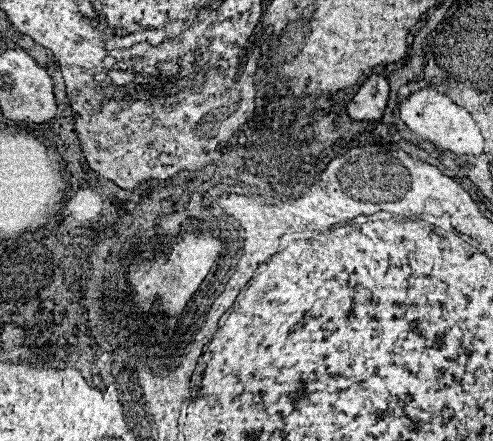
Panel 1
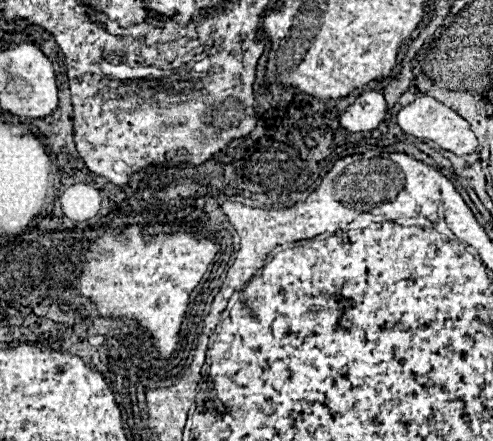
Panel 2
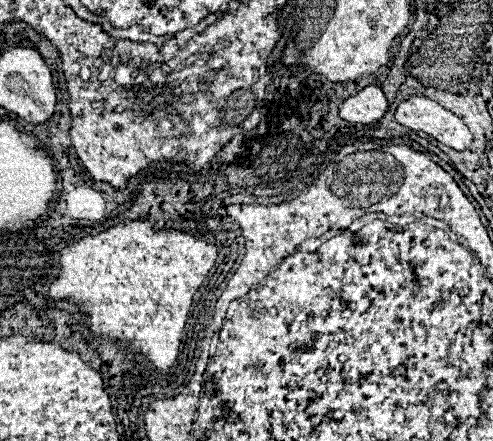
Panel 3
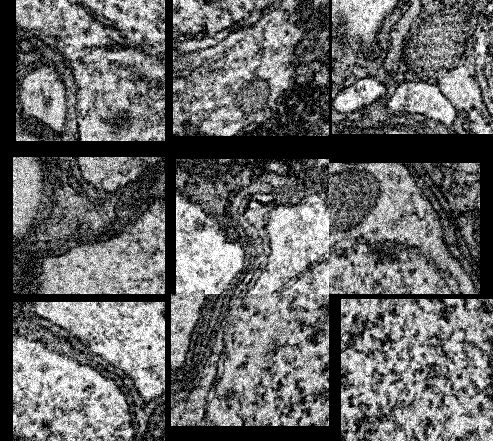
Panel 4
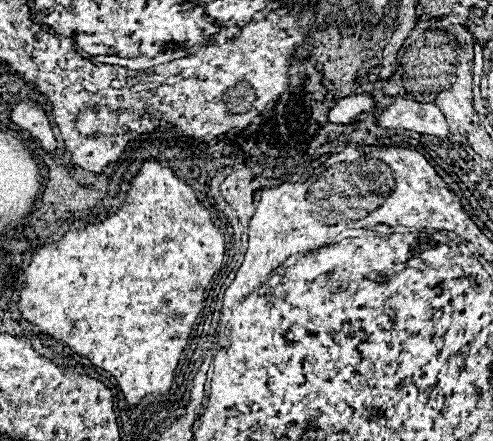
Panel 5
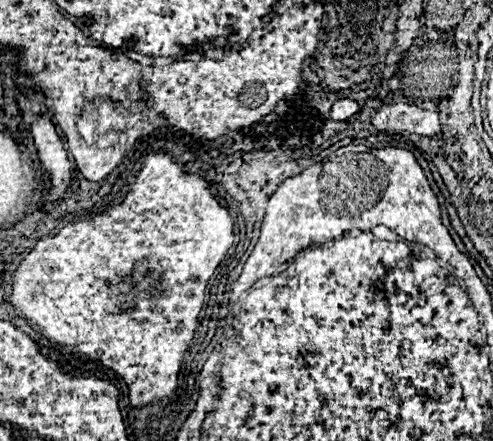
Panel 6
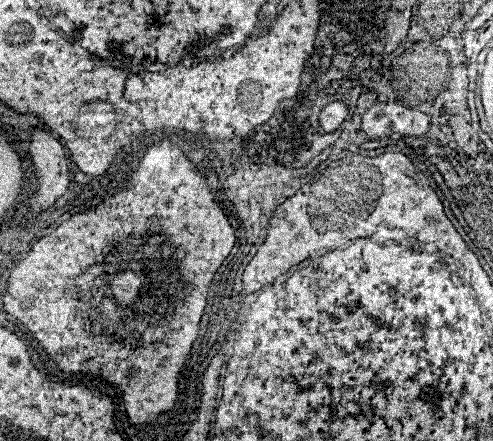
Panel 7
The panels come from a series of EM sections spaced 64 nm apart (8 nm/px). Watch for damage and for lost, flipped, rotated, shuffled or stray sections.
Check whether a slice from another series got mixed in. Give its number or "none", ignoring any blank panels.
none

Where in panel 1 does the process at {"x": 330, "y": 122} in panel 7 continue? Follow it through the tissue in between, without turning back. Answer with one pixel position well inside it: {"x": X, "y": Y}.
{"x": 370, "y": 103}

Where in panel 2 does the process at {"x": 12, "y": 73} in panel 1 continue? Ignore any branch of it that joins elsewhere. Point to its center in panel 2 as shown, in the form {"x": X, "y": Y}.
{"x": 26, "y": 82}

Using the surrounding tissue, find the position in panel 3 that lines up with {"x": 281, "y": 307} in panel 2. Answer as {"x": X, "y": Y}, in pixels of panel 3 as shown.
{"x": 283, "y": 311}

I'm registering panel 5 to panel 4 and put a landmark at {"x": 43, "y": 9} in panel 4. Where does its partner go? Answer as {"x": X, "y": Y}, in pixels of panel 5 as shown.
{"x": 11, "y": 30}

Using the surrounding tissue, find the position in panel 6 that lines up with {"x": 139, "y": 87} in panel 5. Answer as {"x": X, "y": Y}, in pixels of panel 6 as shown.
{"x": 154, "y": 83}

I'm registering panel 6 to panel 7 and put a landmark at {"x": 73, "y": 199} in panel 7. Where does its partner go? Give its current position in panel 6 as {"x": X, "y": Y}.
{"x": 75, "y": 204}

